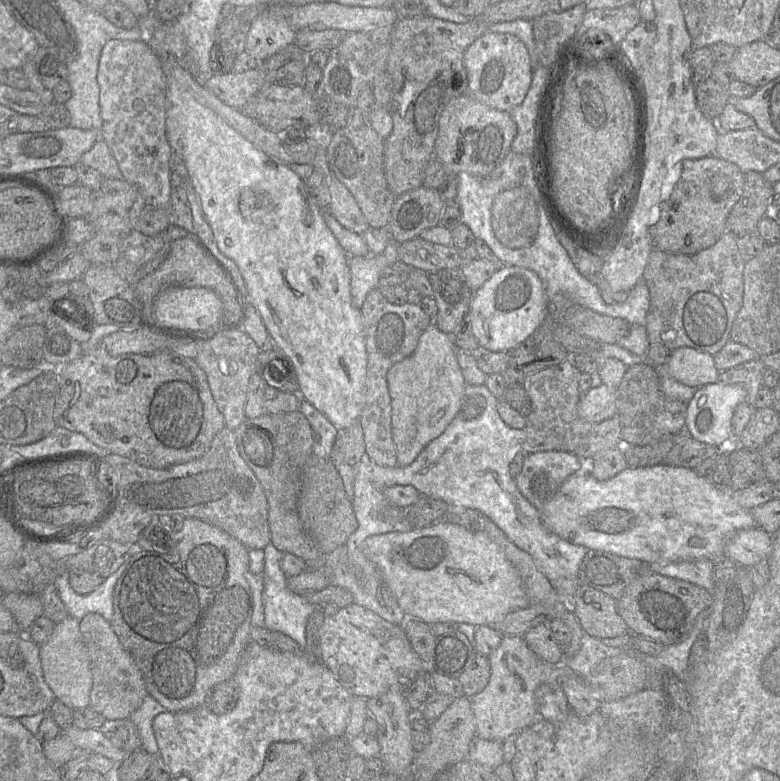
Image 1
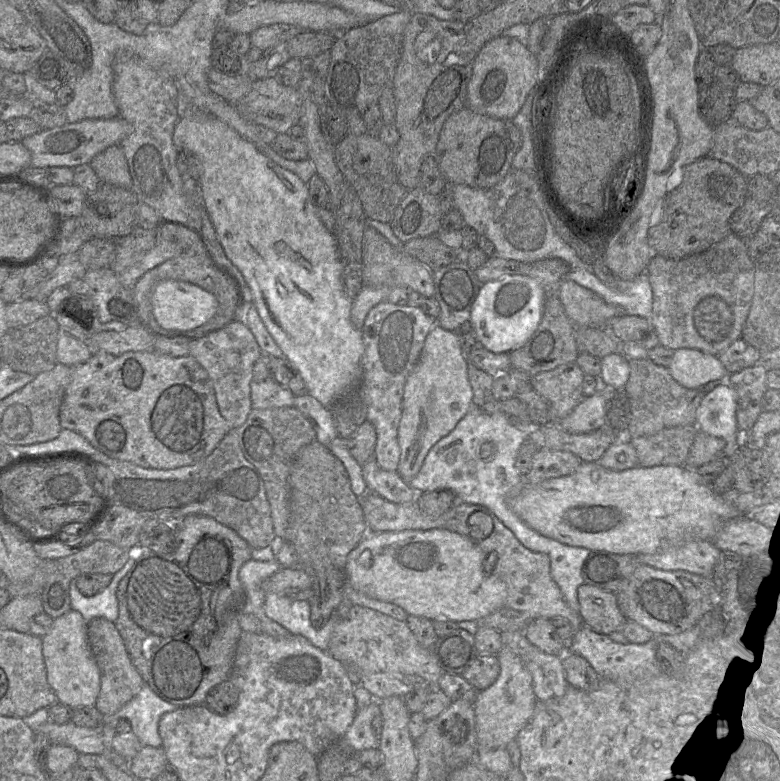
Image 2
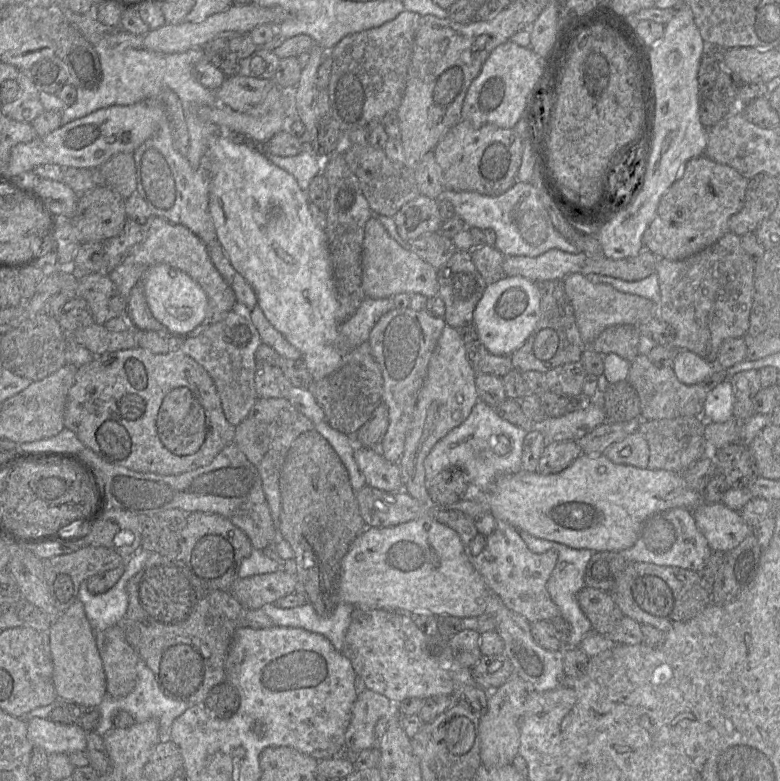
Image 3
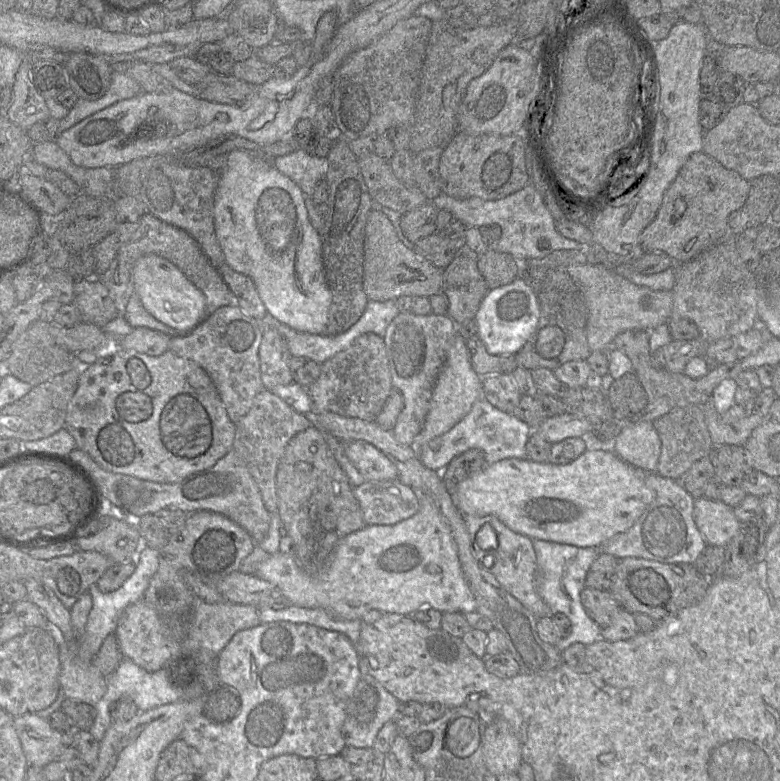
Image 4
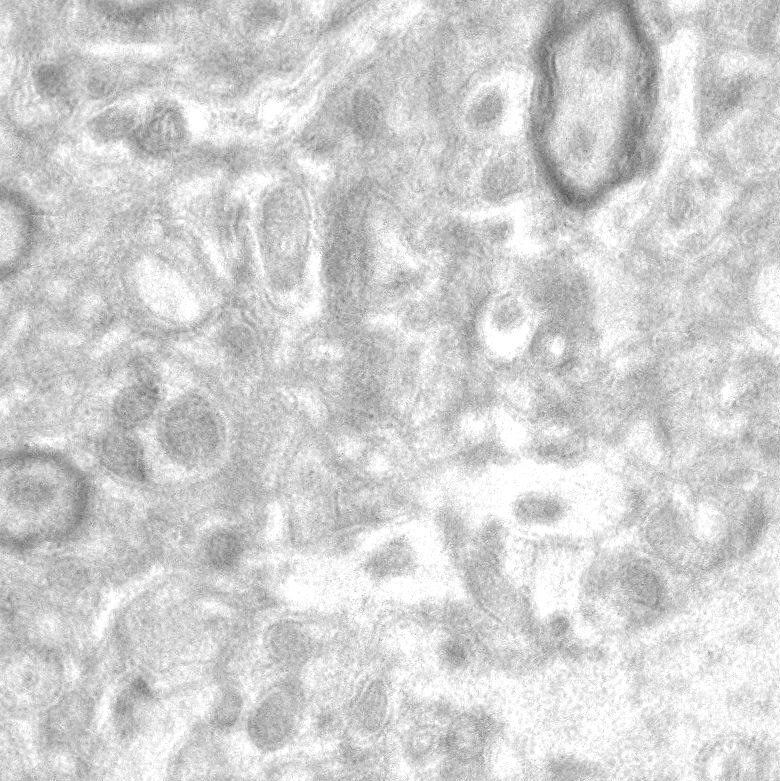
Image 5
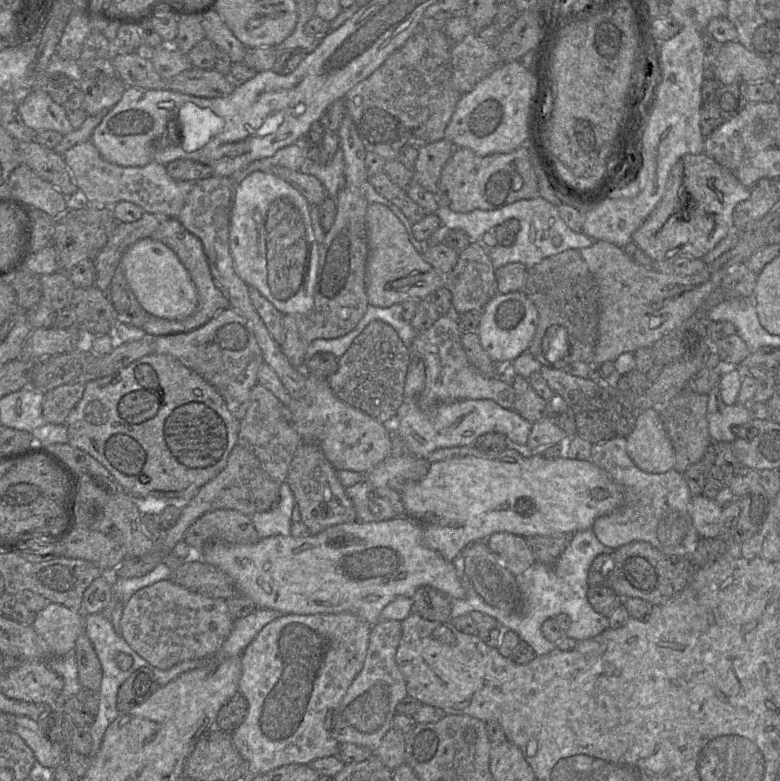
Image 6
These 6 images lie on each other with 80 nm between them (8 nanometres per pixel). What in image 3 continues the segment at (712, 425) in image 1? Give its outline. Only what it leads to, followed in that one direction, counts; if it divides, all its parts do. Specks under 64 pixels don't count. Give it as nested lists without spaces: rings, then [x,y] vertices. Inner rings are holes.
[[[730,381],[717,385],[707,396],[702,418],[707,423],[724,423],[733,417],[734,396]]]

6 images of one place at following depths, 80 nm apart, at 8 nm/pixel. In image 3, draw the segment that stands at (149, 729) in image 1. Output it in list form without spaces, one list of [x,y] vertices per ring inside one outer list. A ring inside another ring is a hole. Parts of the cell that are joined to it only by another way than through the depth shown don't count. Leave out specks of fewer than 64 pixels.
[[[143,661],[138,662],[137,683],[135,688],[125,697],[114,698],[107,694],[103,698],[101,704],[98,706],[101,720],[96,728],[96,732],[104,737],[114,727],[114,716],[119,711],[126,711],[132,715],[137,723],[147,721],[149,719],[156,719],[159,722],[159,738],[160,742],[170,741],[170,731],[174,720],[184,713],[191,705],[176,701],[167,697],[161,690],[155,675],[147,667]]]

